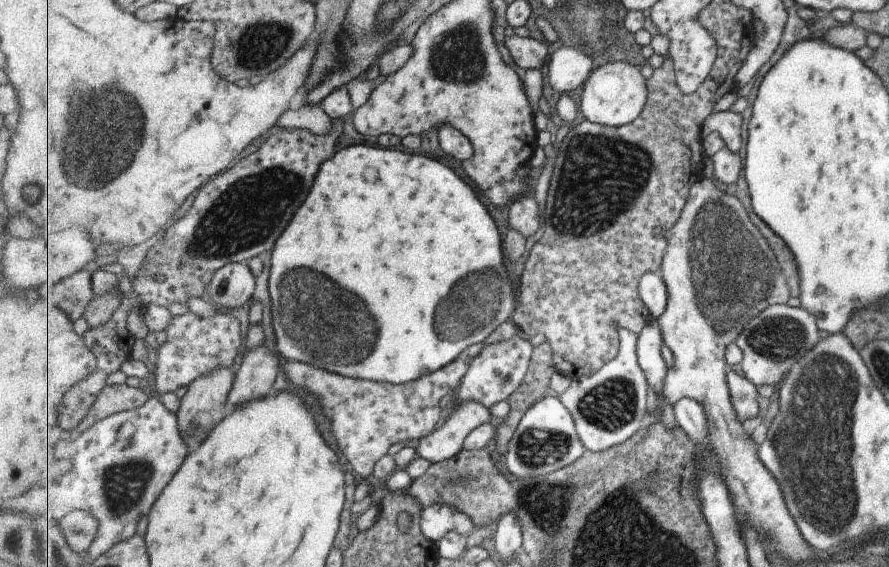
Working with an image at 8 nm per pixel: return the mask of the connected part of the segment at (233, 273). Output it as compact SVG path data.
M231 263L214 274L207 291L217 310L241 308L253 302L255 276L247 263Z

